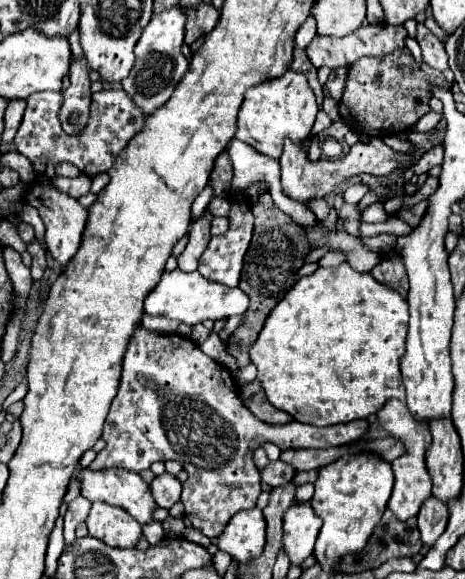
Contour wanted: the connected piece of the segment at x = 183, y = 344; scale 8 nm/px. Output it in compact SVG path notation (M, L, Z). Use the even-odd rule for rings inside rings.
M138 327L128 341L126 355L122 359L118 393L110 405L110 413L104 423L102 439L106 441L106 447L96 455L92 469L124 467L128 471L140 473L148 469L154 461L174 459L182 463L184 471L190 475L182 489L186 517L192 521L192 527L202 531L206 537L218 537L234 513L242 509L252 509L256 505L260 473L256 471L252 455L258 447L262 447L264 443L274 443L280 449L328 449L358 441L366 433L366 427L368 423L362 419L334 427L314 427L298 421L290 421L286 425L268 425L256 419L238 399L236 383L230 371L204 355L198 345L176 333L160 335Z

